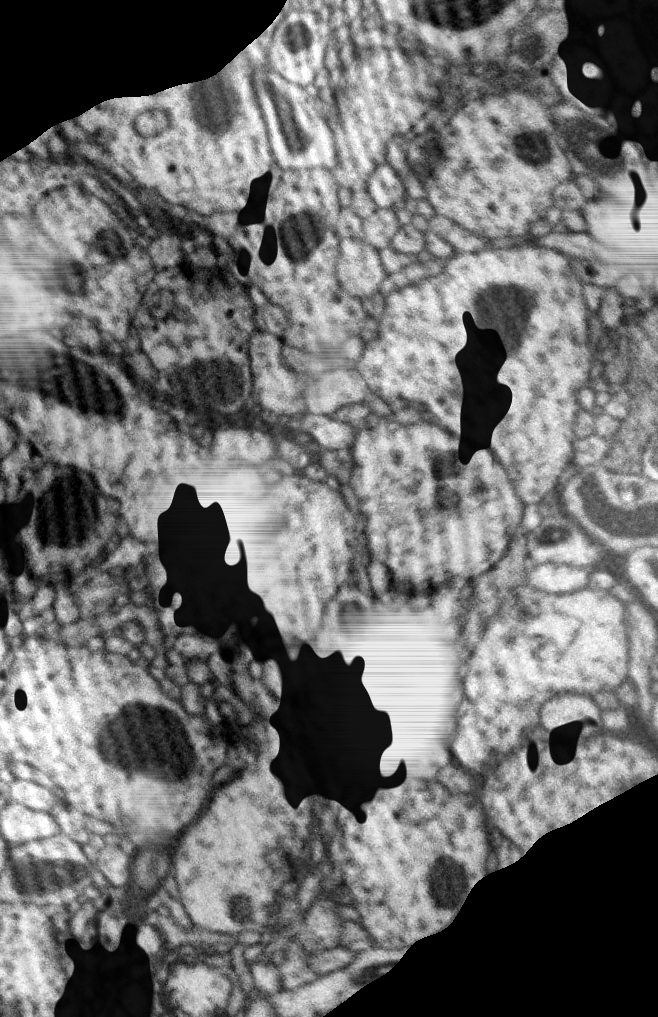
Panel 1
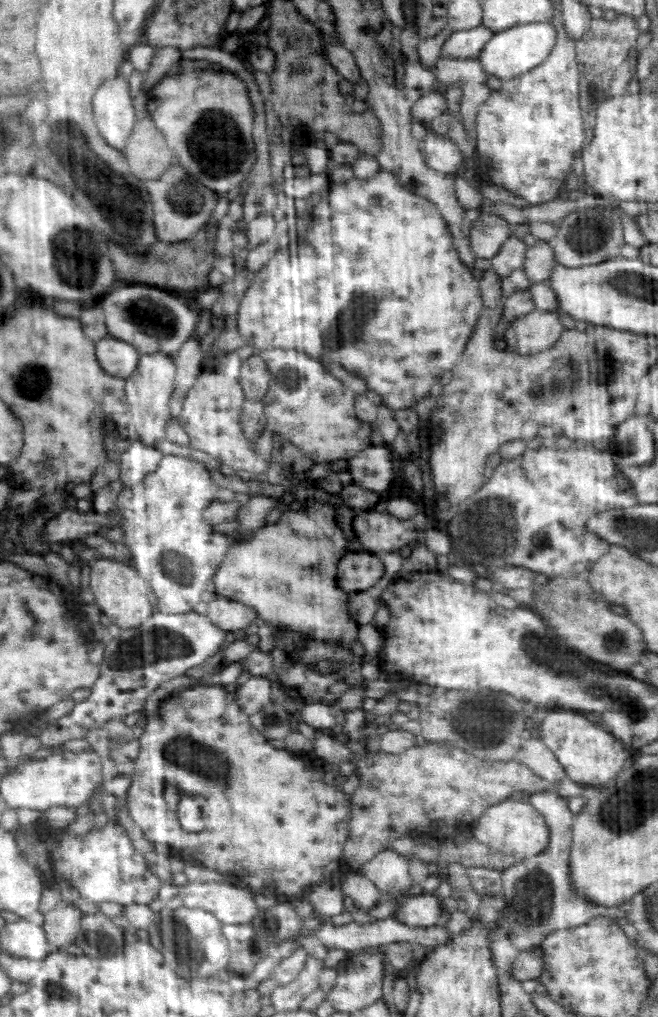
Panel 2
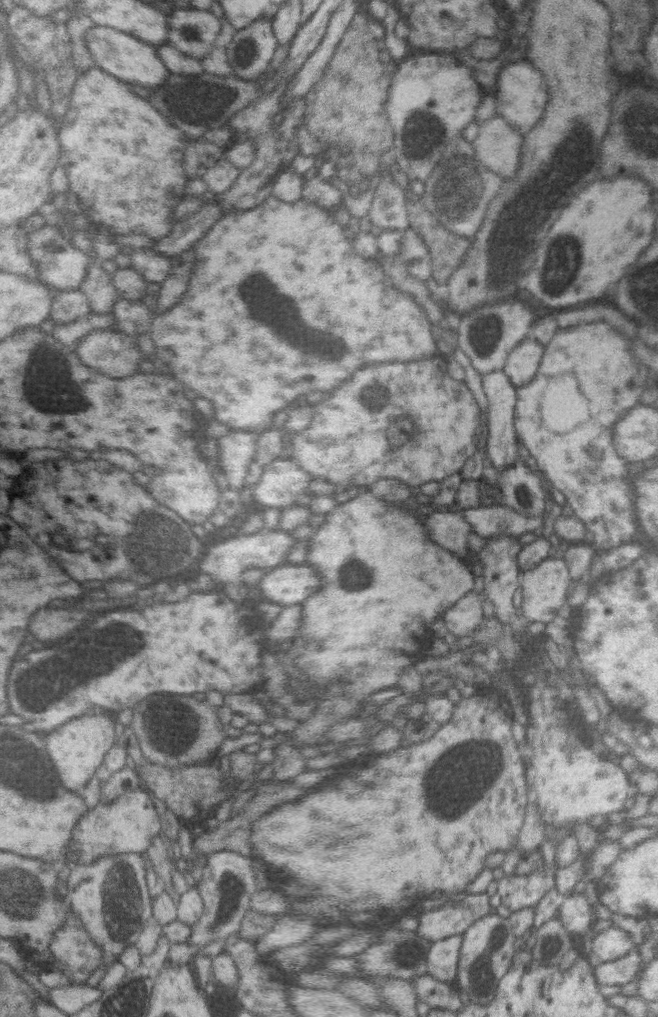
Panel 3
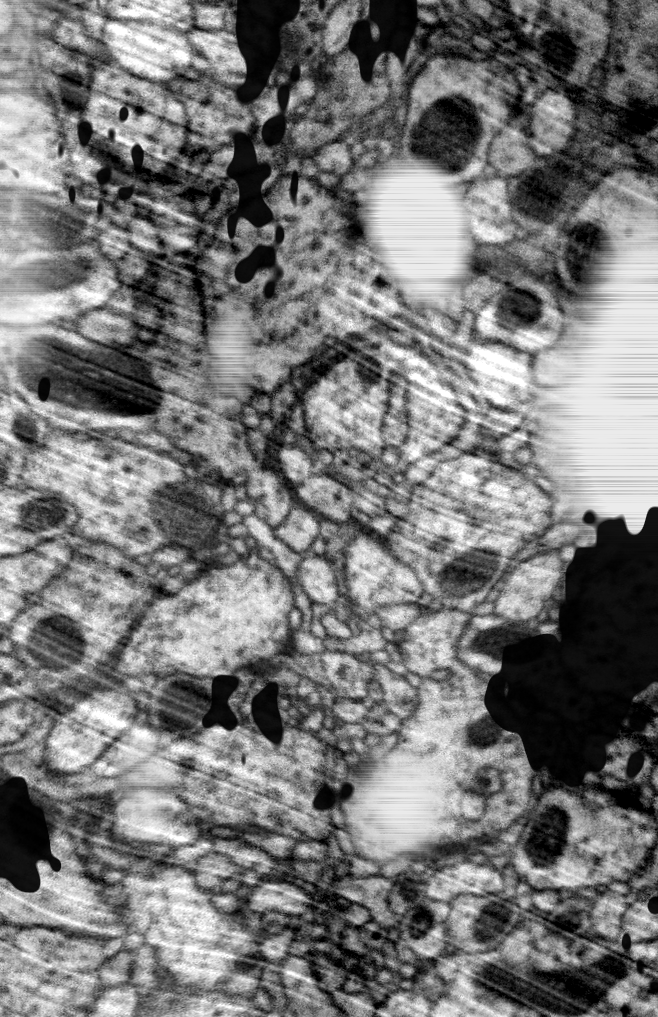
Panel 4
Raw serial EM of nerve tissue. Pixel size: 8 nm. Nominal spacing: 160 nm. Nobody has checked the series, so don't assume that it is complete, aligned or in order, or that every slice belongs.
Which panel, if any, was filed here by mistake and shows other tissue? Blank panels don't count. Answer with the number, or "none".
none

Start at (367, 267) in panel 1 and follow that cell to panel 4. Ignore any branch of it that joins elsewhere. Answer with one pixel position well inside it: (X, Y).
(109, 327)

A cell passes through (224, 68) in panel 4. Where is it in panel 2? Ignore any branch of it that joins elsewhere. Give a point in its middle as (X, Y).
(464, 45)

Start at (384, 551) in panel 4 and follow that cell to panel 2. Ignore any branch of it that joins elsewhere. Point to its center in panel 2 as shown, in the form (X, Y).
(286, 573)

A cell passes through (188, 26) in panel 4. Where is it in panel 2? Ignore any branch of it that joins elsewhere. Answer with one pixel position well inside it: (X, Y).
(526, 2)

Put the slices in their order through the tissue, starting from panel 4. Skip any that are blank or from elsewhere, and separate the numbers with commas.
4, 2, 3, 1

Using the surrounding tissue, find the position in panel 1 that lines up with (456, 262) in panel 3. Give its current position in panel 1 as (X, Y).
(621, 480)

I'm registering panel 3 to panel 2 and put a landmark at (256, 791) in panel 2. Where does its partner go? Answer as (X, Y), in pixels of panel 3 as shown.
(431, 795)

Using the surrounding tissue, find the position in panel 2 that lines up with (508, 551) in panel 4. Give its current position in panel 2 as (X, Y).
(141, 549)

